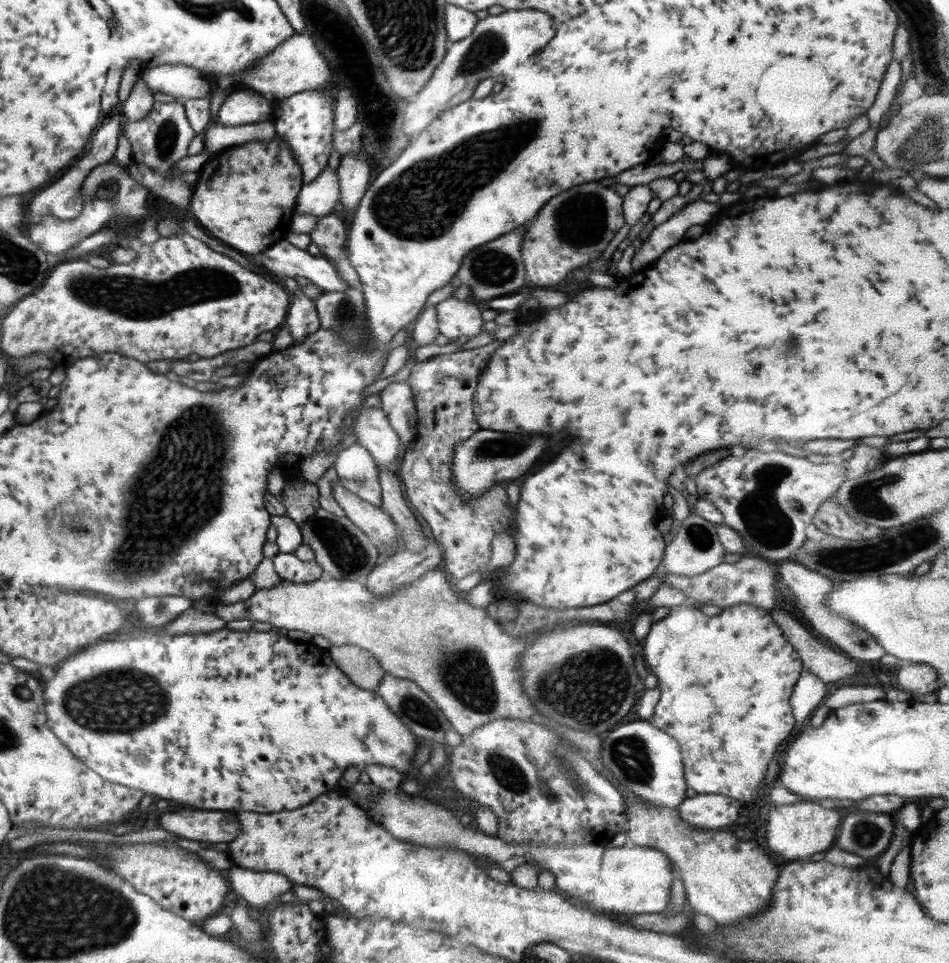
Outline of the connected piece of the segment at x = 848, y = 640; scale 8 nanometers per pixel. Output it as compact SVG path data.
M794 558L780 560L778 562L780 584L788 586L796 596L797 605L800 607L802 616L806 623L810 624L810 628L814 628L814 632L818 632L820 636L826 636L828 640L832 640L832 644L837 646L839 652L846 654L854 660L880 660L887 652L880 646L880 643L866 630L861 629L856 623L851 620L840 618L840 615L833 613L830 609L824 606L825 596L835 589L835 581L832 579L812 572L809 568L802 566Z

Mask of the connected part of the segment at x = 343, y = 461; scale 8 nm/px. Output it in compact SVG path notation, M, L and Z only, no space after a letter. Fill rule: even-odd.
M354 443L338 453L333 464L339 483L367 503L382 507L378 464L371 452Z

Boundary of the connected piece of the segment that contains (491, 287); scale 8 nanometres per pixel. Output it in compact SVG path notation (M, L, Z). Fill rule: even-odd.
M525 227L516 228L466 253L461 261L457 277L462 285L471 288L472 299L489 302L495 297L519 292L519 289L526 283L526 271L522 258L525 231Z

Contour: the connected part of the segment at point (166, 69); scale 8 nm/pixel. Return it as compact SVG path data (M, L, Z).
M159 64L141 72L152 92L163 92L177 100L211 99L210 81L199 70L185 64Z

